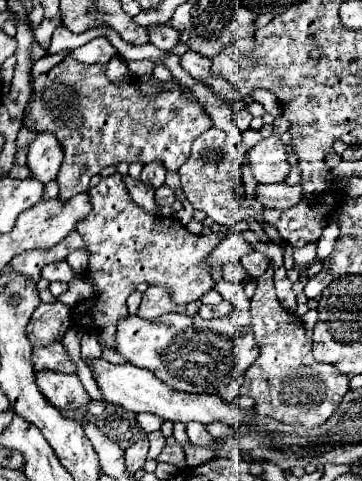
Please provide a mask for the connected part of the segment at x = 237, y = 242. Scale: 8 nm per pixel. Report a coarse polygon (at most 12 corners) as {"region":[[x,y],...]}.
{"region":[[229,232],[211,252],[215,266],[237,262],[253,252],[243,234]]}

